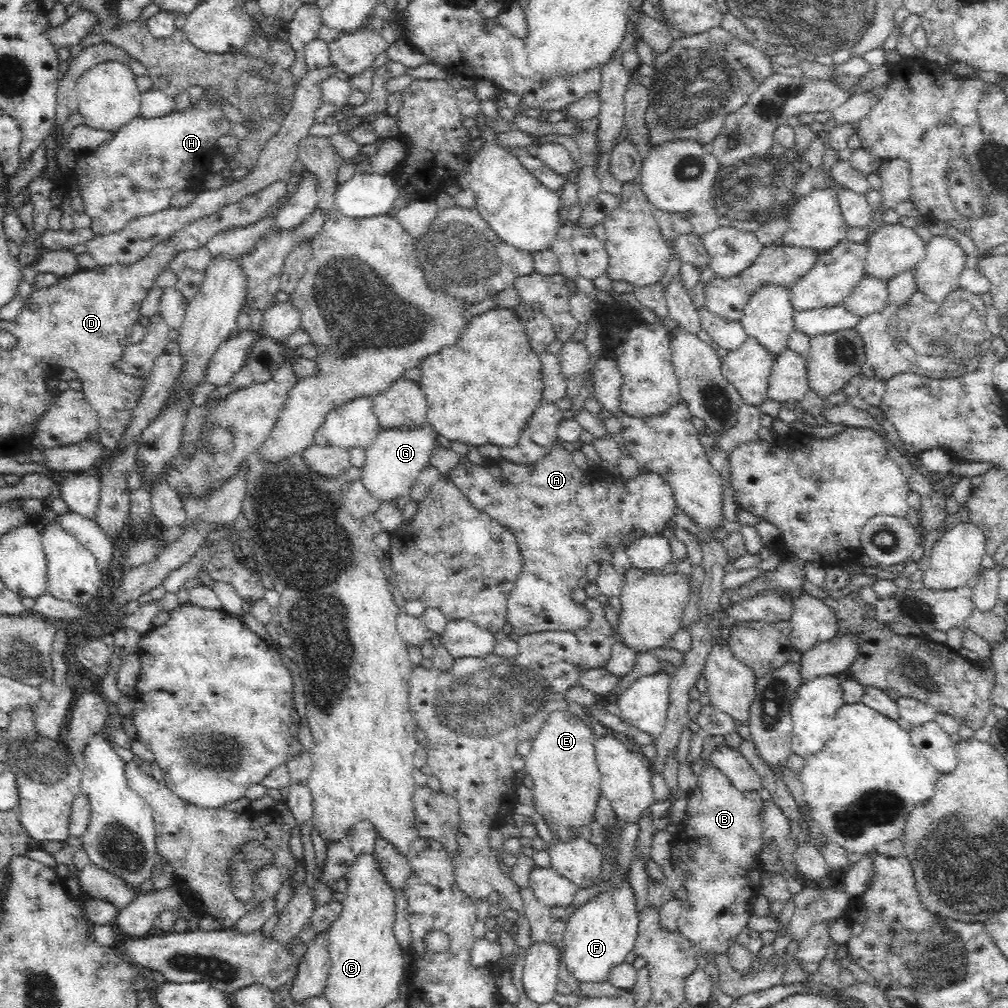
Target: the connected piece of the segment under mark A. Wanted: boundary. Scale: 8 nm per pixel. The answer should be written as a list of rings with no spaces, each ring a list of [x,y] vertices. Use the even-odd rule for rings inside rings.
[[[557,440],[552,451],[544,456],[543,460],[535,464],[525,466],[514,465],[511,463],[504,463],[502,458],[500,458],[498,461],[502,462],[501,466],[482,468],[469,463],[466,464],[466,466],[460,464],[460,466],[455,467],[451,471],[450,480],[468,502],[474,506],[474,509],[483,512],[485,516],[494,520],[495,524],[500,525],[503,530],[508,530],[516,538],[521,556],[521,567],[519,573],[516,575],[514,588],[509,593],[507,599],[507,619],[512,624],[514,628],[513,631],[518,631],[523,635],[548,631],[574,631],[575,629],[584,627],[586,620],[589,620],[589,616],[586,615],[586,611],[584,611],[583,607],[572,604],[571,596],[574,589],[578,588],[578,582],[585,576],[586,566],[590,566],[590,564],[598,564],[598,566],[608,564],[610,560],[612,560],[614,550],[622,543],[624,536],[635,530],[644,532],[644,535],[662,535],[664,530],[675,527],[674,518],[676,518],[676,514],[681,511],[677,504],[674,490],[670,482],[666,480],[664,476],[642,470],[640,474],[634,476],[634,478],[627,478],[621,475],[618,475],[618,478],[610,478],[610,475],[607,475],[602,476],[602,480],[600,480],[600,478],[596,478],[596,476],[590,476],[588,471],[585,472],[585,470],[581,470],[581,468],[575,464],[573,460],[573,452],[575,449],[575,444]]]

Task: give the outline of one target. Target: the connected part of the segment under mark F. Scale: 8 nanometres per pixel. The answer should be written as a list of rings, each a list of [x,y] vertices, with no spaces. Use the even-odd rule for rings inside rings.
[[[624,823],[600,824],[602,842],[595,847],[599,850],[601,862],[610,864],[610,876],[606,881],[606,890],[596,890],[586,902],[575,909],[565,920],[565,962],[577,981],[606,981],[610,968],[624,962],[627,954],[633,950],[638,937],[639,914],[636,893],[628,873],[622,870],[622,852],[618,848],[618,836],[624,832]]]

